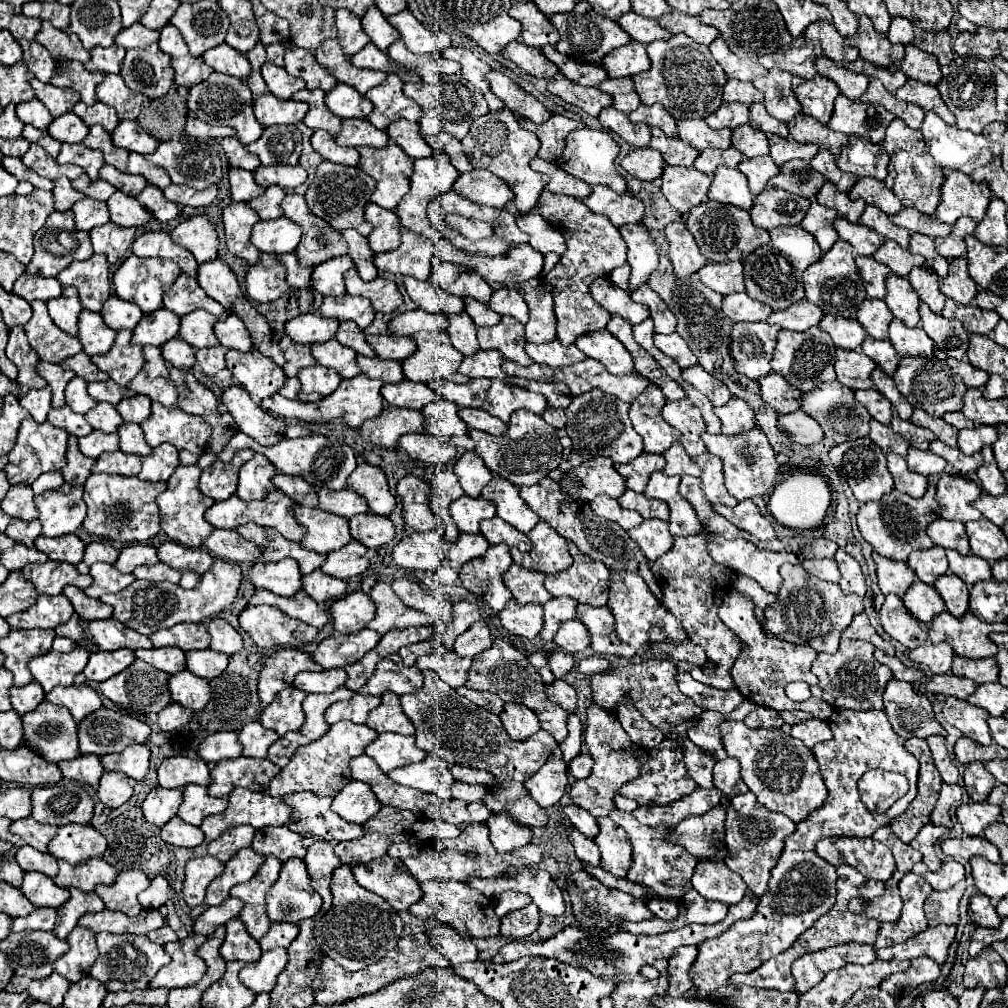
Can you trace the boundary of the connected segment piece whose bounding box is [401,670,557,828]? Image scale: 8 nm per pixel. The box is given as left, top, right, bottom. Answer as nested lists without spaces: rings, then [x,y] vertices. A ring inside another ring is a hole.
[[[425,670],[423,678],[425,682],[419,692],[401,696],[401,708],[417,730],[417,746],[425,752],[437,752],[437,756],[445,758],[449,764],[467,764],[489,770],[495,774],[495,778],[499,778],[501,788],[489,792],[485,806],[489,806],[493,812],[509,812],[521,826],[545,826],[547,812],[531,798],[525,782],[547,762],[549,754],[553,754],[557,748],[553,736],[545,734],[545,730],[539,730],[527,740],[511,740],[497,714],[491,714],[489,710],[459,696],[451,686],[437,678],[433,670]]]

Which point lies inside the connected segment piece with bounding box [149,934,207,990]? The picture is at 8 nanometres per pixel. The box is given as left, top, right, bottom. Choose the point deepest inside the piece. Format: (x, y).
(185, 969)

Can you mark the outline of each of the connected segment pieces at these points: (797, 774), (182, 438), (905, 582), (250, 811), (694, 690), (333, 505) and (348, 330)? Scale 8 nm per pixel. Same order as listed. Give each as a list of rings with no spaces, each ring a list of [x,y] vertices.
[[[723,722],[721,734],[727,754],[741,762],[745,784],[757,794],[757,800],[765,808],[781,812],[793,822],[801,822],[811,810],[825,802],[827,788],[819,774],[817,760],[801,740],[795,740],[783,730],[749,730],[743,722]]]
[[[153,402],[151,416],[141,422],[141,430],[145,432],[147,444],[153,448],[163,442],[173,444],[179,450],[181,464],[195,464],[211,436],[211,426],[205,418],[179,408],[165,408],[159,402]]]
[[[873,552],[873,560],[877,564],[877,580],[883,594],[903,596],[917,578],[905,562],[889,562],[889,558],[883,558],[877,552]]]
[[[235,788],[229,794],[229,806],[217,816],[205,818],[201,830],[207,840],[221,836],[225,828],[249,824],[253,828],[265,826],[285,826],[289,822],[291,808],[283,798],[273,798],[263,792],[253,792],[247,788]]]
[[[677,672],[675,680],[677,680],[679,690],[685,696],[689,696],[699,708],[729,714],[745,700],[743,694],[737,688],[733,688],[733,690],[717,690],[717,688],[711,688],[707,684],[697,682],[689,672],[681,672],[681,674]]]
[[[321,488],[319,490],[319,508],[325,512],[333,512],[337,516],[343,518],[351,518],[355,514],[367,514],[369,506],[367,502],[357,496],[353,490],[339,490],[339,492],[331,492]]]
[[[347,320],[347,322],[341,322],[341,326],[339,326],[339,330],[337,330],[337,342],[341,342],[343,346],[347,346],[347,348],[351,348],[351,350],[355,350],[357,354],[363,354],[363,356],[373,356],[373,348],[367,344],[367,340],[365,340],[365,334],[361,332],[361,328],[355,324],[355,322],[351,322],[351,320]]]

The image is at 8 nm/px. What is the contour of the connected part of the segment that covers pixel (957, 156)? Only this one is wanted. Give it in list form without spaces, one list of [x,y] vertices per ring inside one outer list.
[[[927,112],[925,120],[921,124],[921,134],[927,144],[927,152],[933,156],[933,160],[941,168],[951,168],[951,170],[961,170],[965,174],[971,174],[977,166],[983,166],[993,160],[991,144],[983,134],[975,134],[971,130],[959,130],[957,126],[949,126],[933,112]]]

